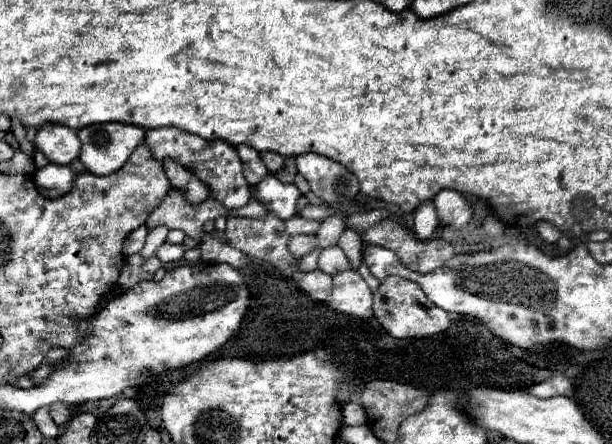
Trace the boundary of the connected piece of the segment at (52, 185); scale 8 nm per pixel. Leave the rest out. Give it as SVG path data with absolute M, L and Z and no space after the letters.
M48 163L46 167L36 169L36 173L34 173L34 181L36 181L38 189L44 193L52 191L52 199L70 193L76 177L78 175L70 167L62 167L62 165L54 165L54 163Z

